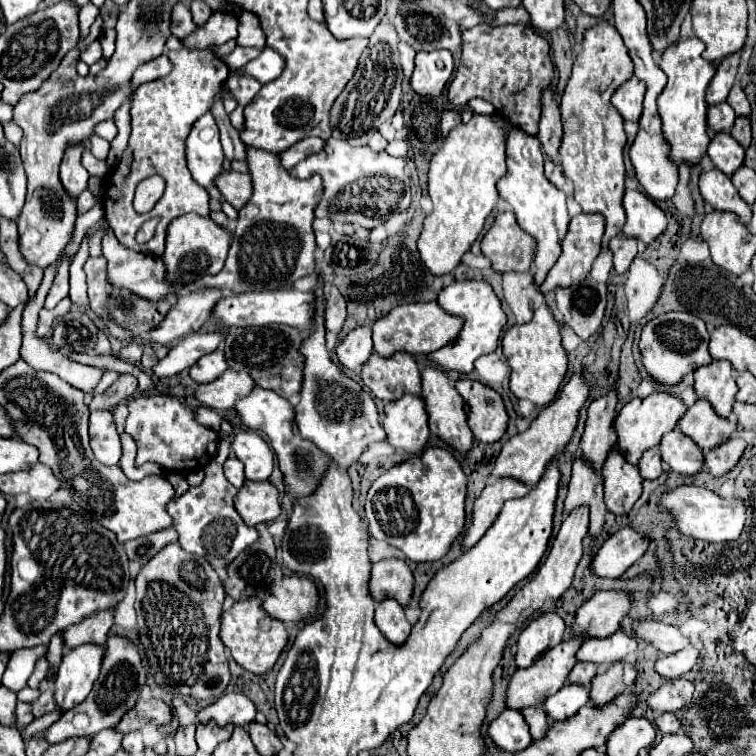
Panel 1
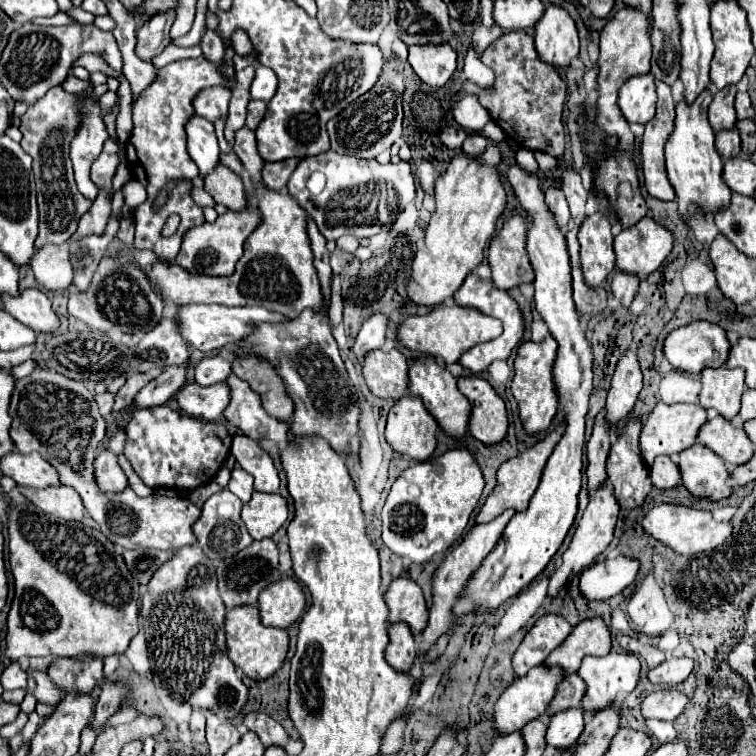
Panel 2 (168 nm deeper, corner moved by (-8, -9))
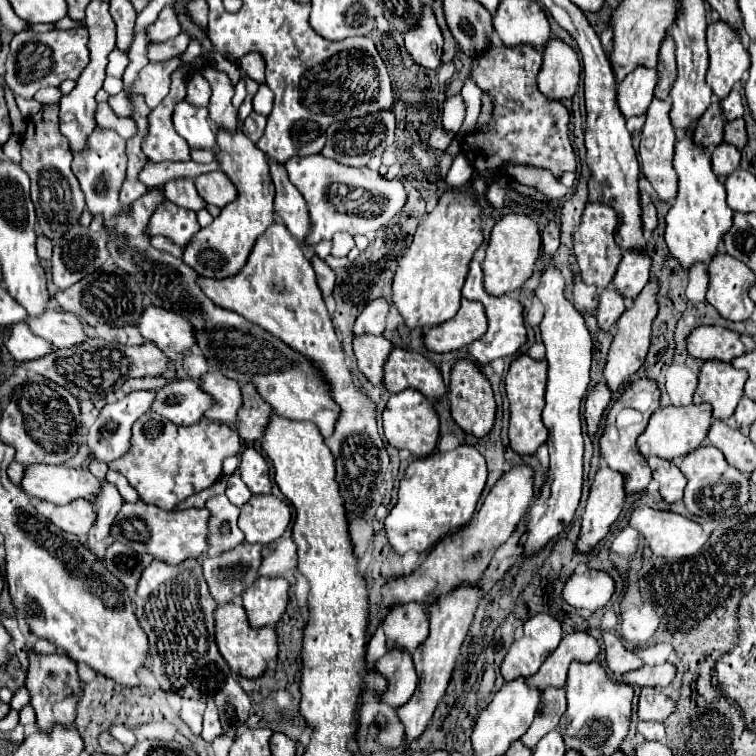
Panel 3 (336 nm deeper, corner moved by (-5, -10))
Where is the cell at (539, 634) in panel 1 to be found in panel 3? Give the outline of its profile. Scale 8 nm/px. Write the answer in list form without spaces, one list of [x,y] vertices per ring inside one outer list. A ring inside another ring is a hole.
[[[536,614],[524,624],[524,632],[516,638],[500,664],[506,682],[514,678],[528,678],[540,670],[544,660],[554,652],[562,640],[562,628],[550,614]]]

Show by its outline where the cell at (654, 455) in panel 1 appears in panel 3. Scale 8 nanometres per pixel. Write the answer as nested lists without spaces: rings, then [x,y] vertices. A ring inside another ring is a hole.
[[[648,458],[648,464],[652,468],[654,480],[660,484],[658,492],[664,498],[664,502],[668,502],[668,504],[678,502],[682,498],[684,486],[686,486],[686,478],[680,472],[680,468],[664,458]]]

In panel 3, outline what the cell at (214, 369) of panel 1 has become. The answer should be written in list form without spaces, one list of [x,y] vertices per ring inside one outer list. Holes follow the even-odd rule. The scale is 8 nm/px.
[[[186,354],[182,366],[188,372],[188,376],[194,378],[194,380],[198,380],[202,374],[208,372],[208,362],[202,354]]]

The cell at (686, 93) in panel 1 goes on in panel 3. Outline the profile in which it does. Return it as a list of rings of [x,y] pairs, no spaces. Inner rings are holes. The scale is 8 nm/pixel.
[[[690,130],[684,140],[676,142],[674,170],[678,174],[678,196],[666,216],[666,244],[680,266],[690,270],[690,266],[696,262],[708,264],[716,256],[718,244],[722,242],[726,230],[732,226],[734,212],[726,204],[726,188],[714,176],[706,150],[694,146]]]

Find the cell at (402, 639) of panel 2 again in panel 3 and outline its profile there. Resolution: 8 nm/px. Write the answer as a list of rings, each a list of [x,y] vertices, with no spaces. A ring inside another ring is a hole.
[[[390,650],[386,656],[382,656],[376,662],[374,670],[382,674],[388,682],[388,690],[378,694],[378,700],[392,708],[404,706],[418,686],[418,676],[412,664],[412,656],[402,650]]]

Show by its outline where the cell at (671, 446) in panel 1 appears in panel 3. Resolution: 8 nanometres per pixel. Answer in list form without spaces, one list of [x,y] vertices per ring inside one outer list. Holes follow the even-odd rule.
[[[702,446],[688,456],[684,456],[682,474],[688,478],[686,490],[684,490],[684,506],[690,514],[710,520],[724,520],[734,516],[748,500],[750,500],[750,476],[730,466],[714,446]]]

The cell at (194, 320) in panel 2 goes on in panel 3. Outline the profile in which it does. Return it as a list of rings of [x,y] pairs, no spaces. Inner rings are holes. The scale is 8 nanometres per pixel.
[[[144,308],[142,318],[138,318],[134,326],[144,342],[154,342],[162,352],[186,352],[194,344],[194,332],[190,324],[182,316],[164,308]]]

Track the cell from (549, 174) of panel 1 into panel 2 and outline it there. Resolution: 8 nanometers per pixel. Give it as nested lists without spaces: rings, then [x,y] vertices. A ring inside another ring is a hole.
[[[551,185],[545,193],[545,199],[549,209],[555,213],[559,227],[565,227],[569,221],[569,203],[565,201],[565,193],[557,185]]]

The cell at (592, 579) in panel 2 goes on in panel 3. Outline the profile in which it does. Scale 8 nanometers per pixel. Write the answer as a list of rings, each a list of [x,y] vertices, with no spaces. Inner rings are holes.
[[[584,570],[572,574],[564,588],[562,598],[570,606],[586,612],[596,612],[598,608],[604,608],[608,600],[614,594],[614,582],[606,572],[598,570]]]

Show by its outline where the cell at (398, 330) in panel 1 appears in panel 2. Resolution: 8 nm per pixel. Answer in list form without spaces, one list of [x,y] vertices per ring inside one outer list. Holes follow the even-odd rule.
[[[439,305],[427,315],[407,317],[397,329],[397,341],[417,353],[441,357],[447,363],[455,363],[467,349],[477,343],[485,343],[495,339],[501,333],[501,321],[479,313],[477,309],[467,309],[459,305]]]

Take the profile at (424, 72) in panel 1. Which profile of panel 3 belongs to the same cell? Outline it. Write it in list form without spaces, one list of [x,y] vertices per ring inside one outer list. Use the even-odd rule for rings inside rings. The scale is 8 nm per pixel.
[[[424,4],[418,26],[414,26],[414,30],[404,34],[404,42],[406,42],[410,56],[420,66],[430,68],[430,70],[436,70],[440,66],[442,32],[438,28],[438,22],[436,22],[436,16],[434,16],[430,4]]]

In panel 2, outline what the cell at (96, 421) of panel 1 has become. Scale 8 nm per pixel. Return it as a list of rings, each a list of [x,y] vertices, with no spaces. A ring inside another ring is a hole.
[[[103,447],[95,461],[95,479],[103,493],[107,491],[123,491],[127,487],[127,477],[117,463],[117,455]]]

